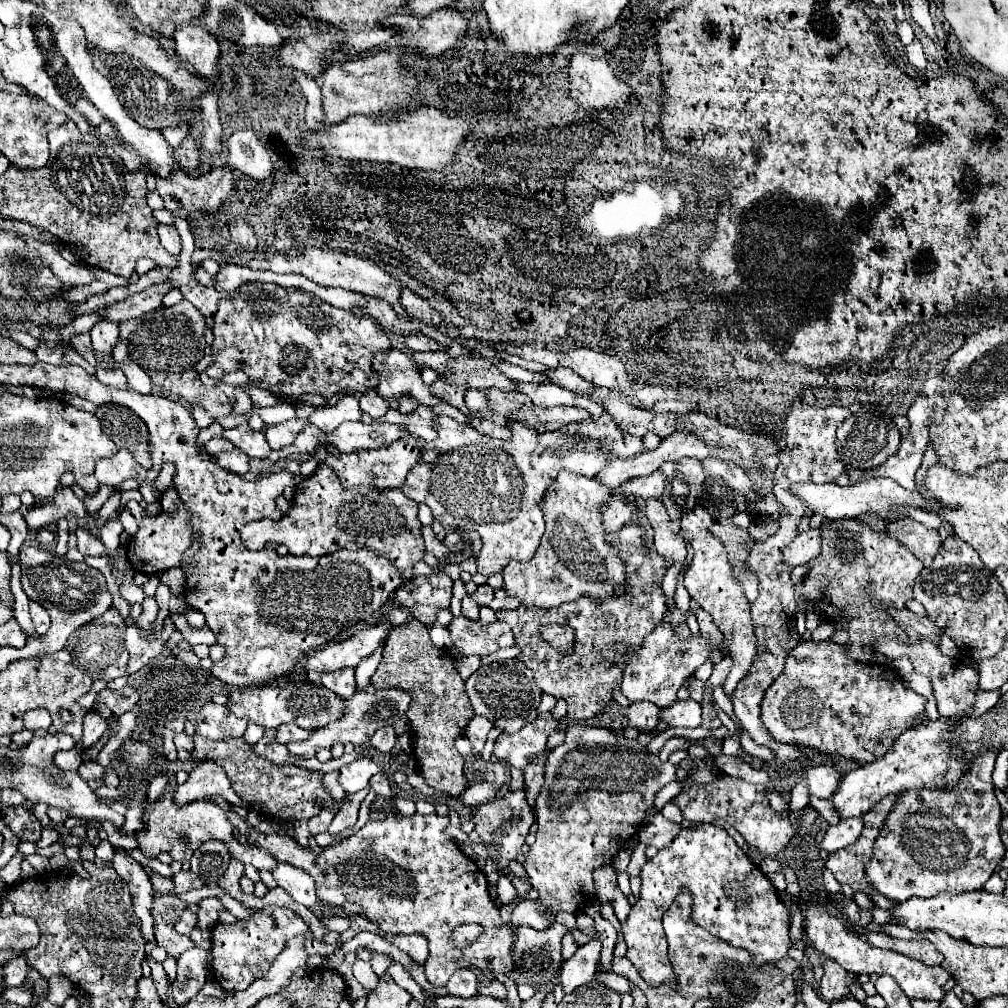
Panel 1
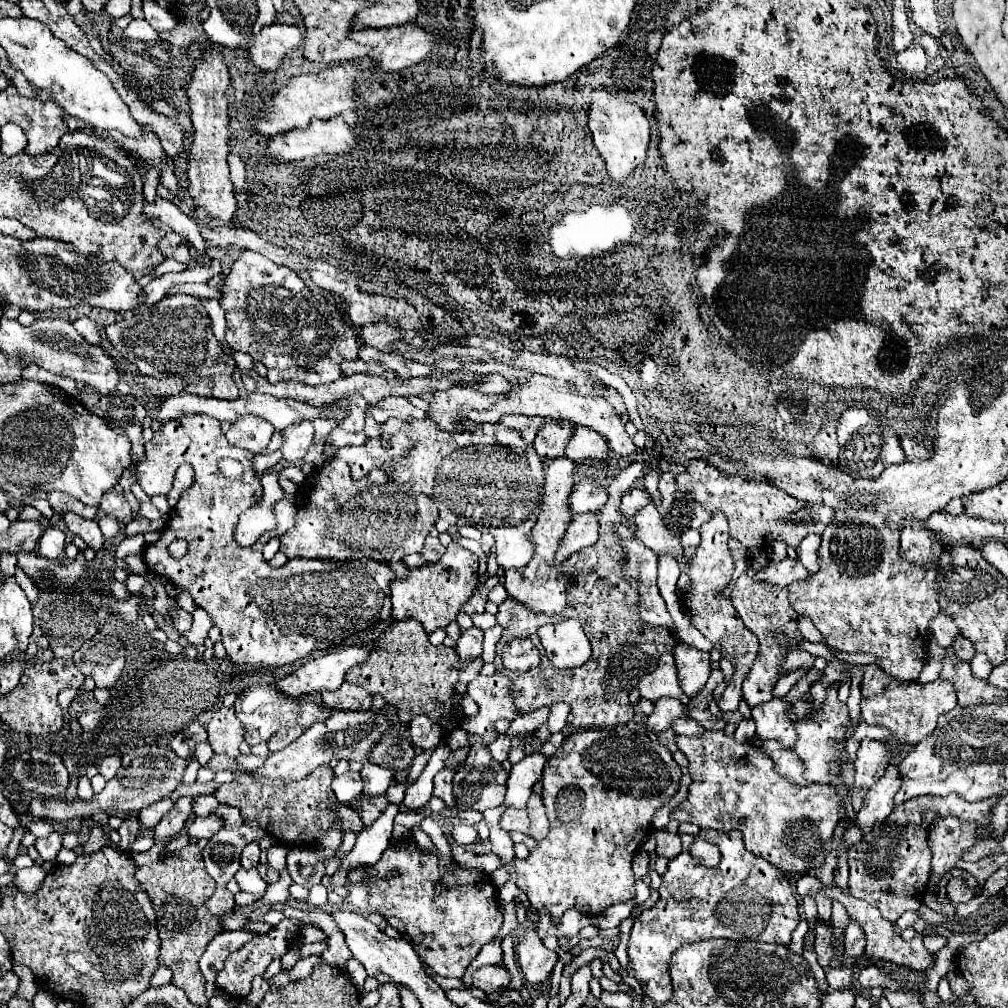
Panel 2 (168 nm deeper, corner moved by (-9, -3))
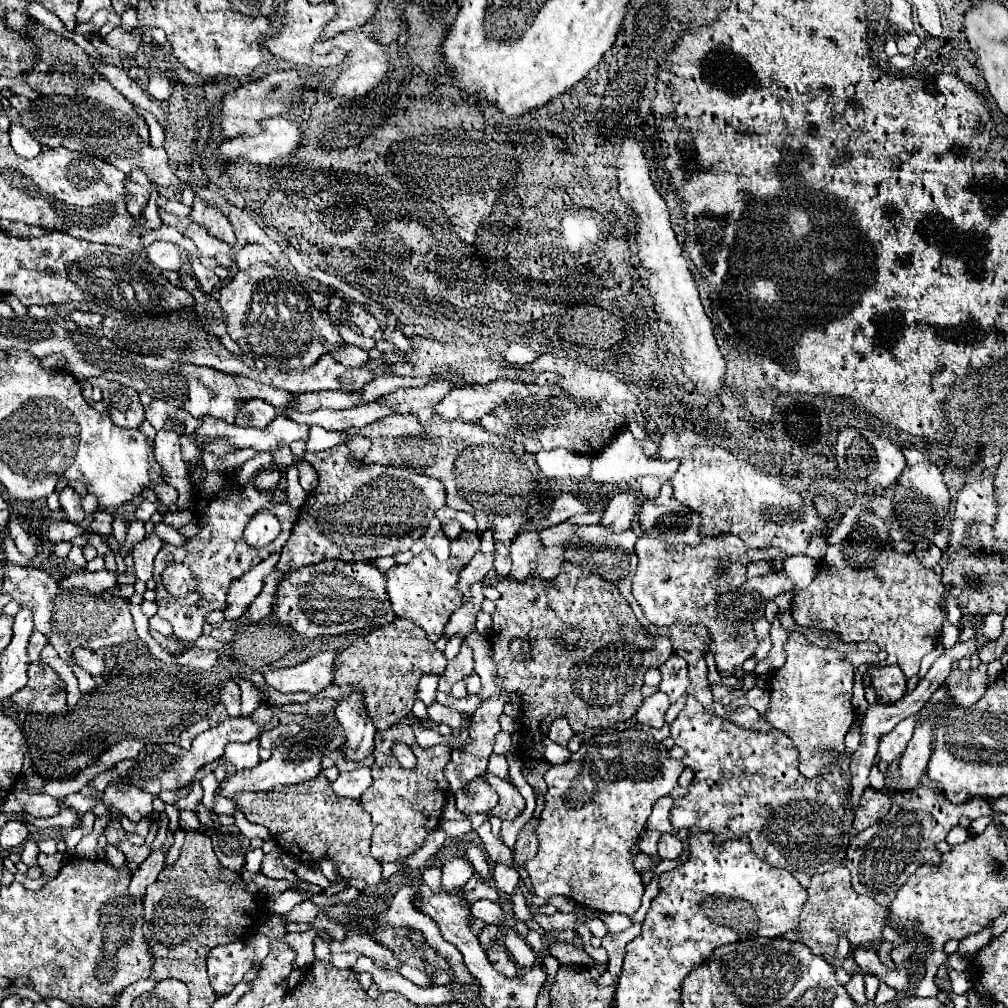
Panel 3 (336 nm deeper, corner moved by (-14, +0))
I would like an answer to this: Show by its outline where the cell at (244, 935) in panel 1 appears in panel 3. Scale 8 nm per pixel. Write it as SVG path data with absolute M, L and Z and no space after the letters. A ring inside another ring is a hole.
M232 942L216 946L208 954L208 976L212 988L220 994L230 994L254 966L254 950L248 942Z

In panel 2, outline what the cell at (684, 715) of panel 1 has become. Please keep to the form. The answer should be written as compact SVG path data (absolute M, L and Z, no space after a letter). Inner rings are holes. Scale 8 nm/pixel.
M661 697L661 699L655 701L653 705L655 705L655 707L653 707L653 713L647 717L647 727L649 727L649 731L653 731L653 733L661 733L661 731L669 729L669 727L671 727L671 721L673 721L675 717L687 715L683 703L671 699L671 697Z

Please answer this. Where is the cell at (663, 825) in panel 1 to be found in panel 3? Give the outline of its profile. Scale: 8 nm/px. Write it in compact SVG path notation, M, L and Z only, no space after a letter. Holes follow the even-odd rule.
M662 834L660 842L658 842L658 854L660 854L660 858L674 860L682 854L682 842L678 838L674 838L672 834Z

